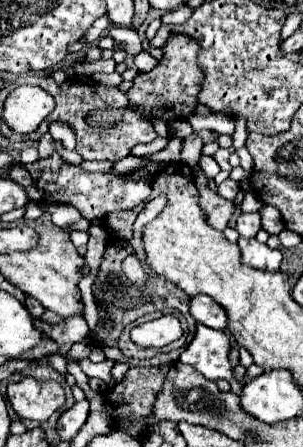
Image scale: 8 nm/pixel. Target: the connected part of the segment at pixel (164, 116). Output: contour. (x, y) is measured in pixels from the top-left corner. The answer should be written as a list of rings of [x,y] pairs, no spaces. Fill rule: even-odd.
[[[170,34],[166,44],[162,46],[162,52],[162,58],[150,72],[138,72],[138,76],[132,80],[132,88],[126,92],[126,110],[152,122],[162,120],[166,124],[172,124],[176,120],[186,120],[198,108],[198,94],[204,82],[202,66],[198,62],[200,46],[196,38],[190,38],[186,34]]]

